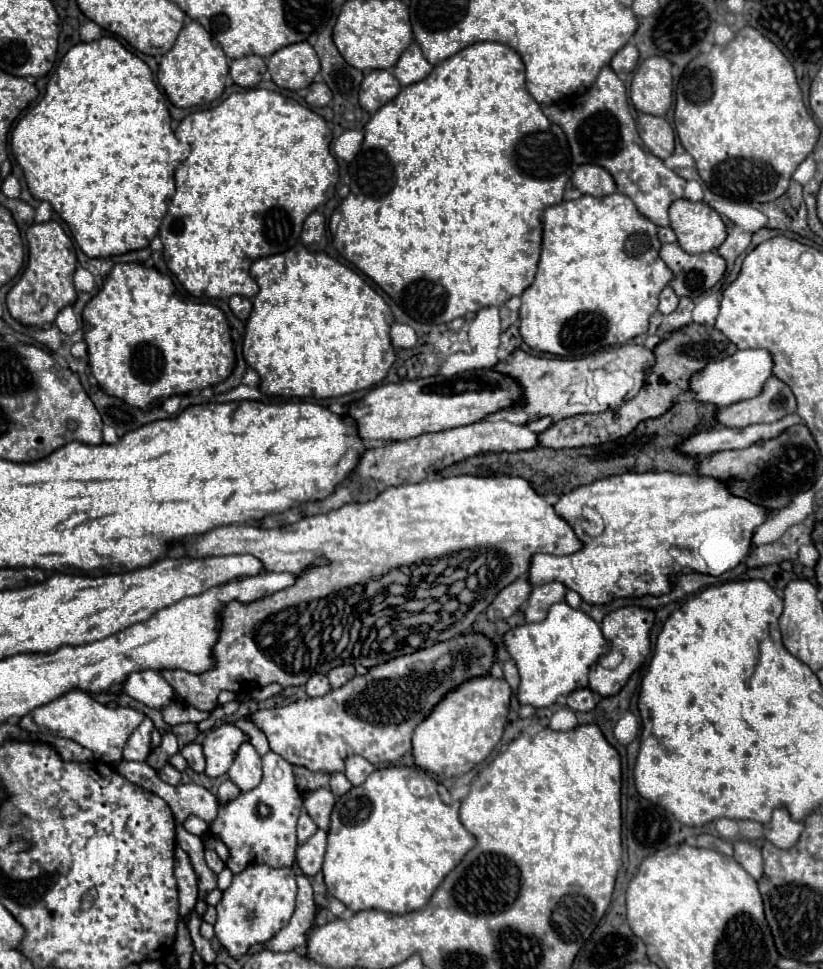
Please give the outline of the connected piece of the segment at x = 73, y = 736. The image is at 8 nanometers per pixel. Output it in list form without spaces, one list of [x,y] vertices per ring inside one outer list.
[[[71,690],[63,694],[61,698],[49,702],[47,706],[39,706],[27,716],[21,718],[19,726],[27,732],[39,732],[39,734],[53,734],[61,738],[69,738],[85,748],[89,748],[97,760],[101,762],[119,762],[121,752],[133,730],[143,722],[145,714],[133,710],[133,708],[109,708],[105,704],[99,704],[83,690]]]

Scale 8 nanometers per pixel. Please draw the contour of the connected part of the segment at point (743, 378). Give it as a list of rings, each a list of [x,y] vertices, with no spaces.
[[[757,348],[757,350],[739,350],[735,356],[727,356],[723,360],[717,360],[715,364],[709,364],[695,380],[691,380],[691,392],[697,400],[715,404],[719,408],[731,406],[741,400],[749,400],[759,396],[763,390],[765,380],[773,374],[773,356],[771,352]]]

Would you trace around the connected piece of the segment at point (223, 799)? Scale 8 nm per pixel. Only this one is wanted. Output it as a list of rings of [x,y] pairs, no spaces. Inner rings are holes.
[[[225,780],[217,790],[217,800],[219,800],[219,804],[227,804],[227,802],[235,800],[239,794],[241,794],[241,790],[231,780]]]

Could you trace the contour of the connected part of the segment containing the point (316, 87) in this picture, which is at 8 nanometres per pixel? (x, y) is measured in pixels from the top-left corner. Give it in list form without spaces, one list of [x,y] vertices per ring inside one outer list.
[[[313,82],[309,86],[309,94],[305,96],[307,104],[313,106],[313,108],[321,108],[321,106],[327,106],[331,102],[331,90],[327,88],[327,84],[323,82]]]

